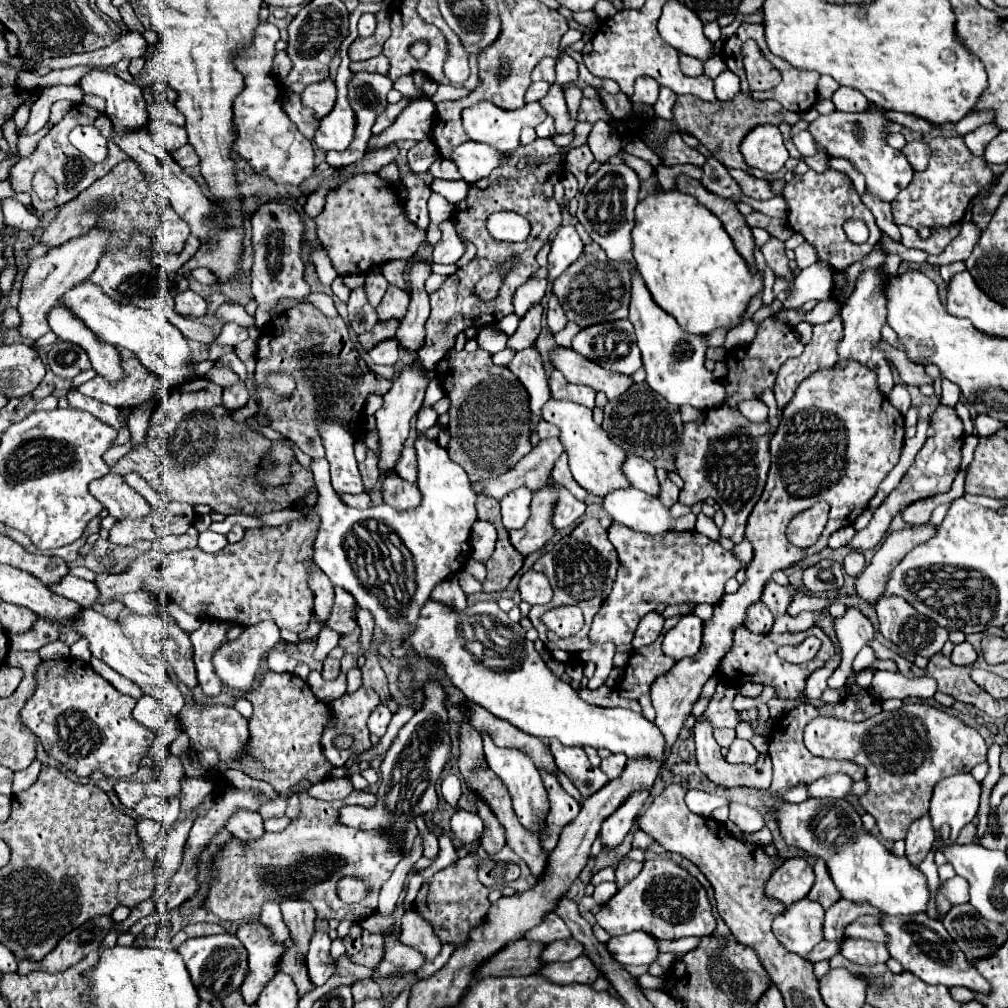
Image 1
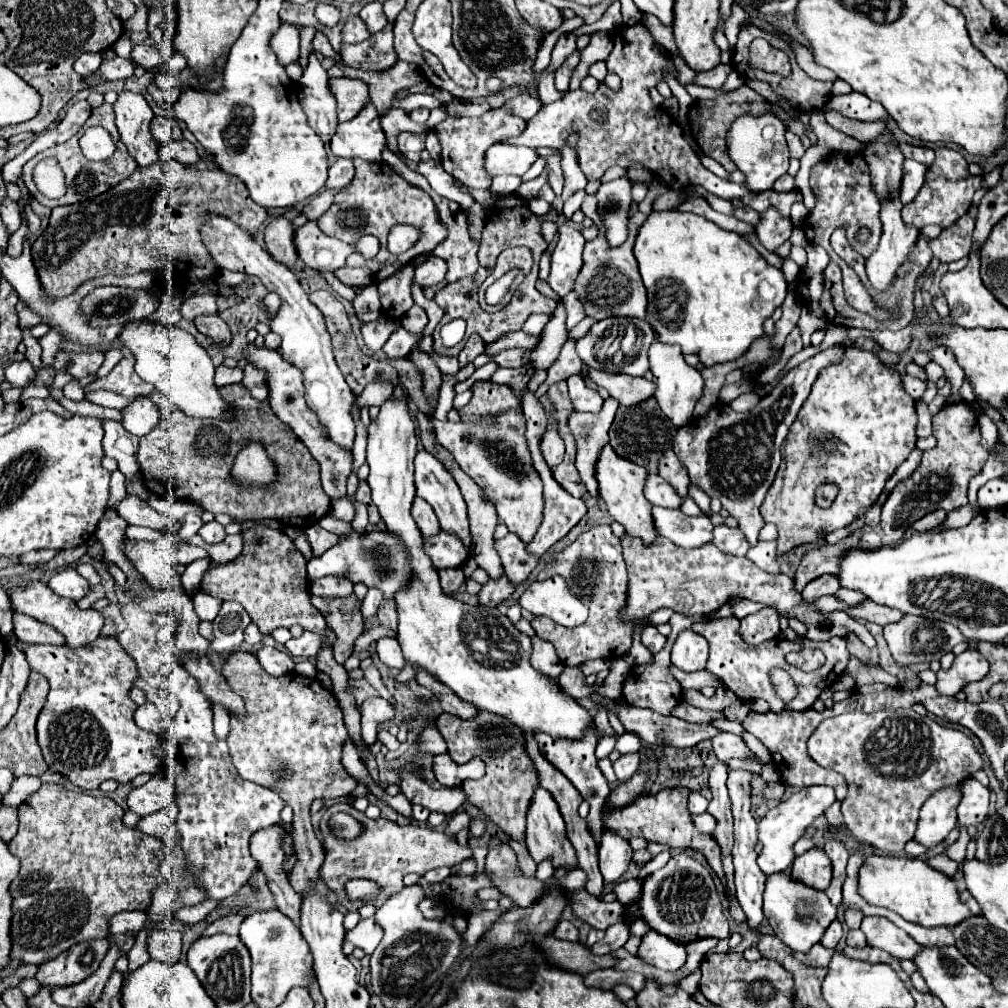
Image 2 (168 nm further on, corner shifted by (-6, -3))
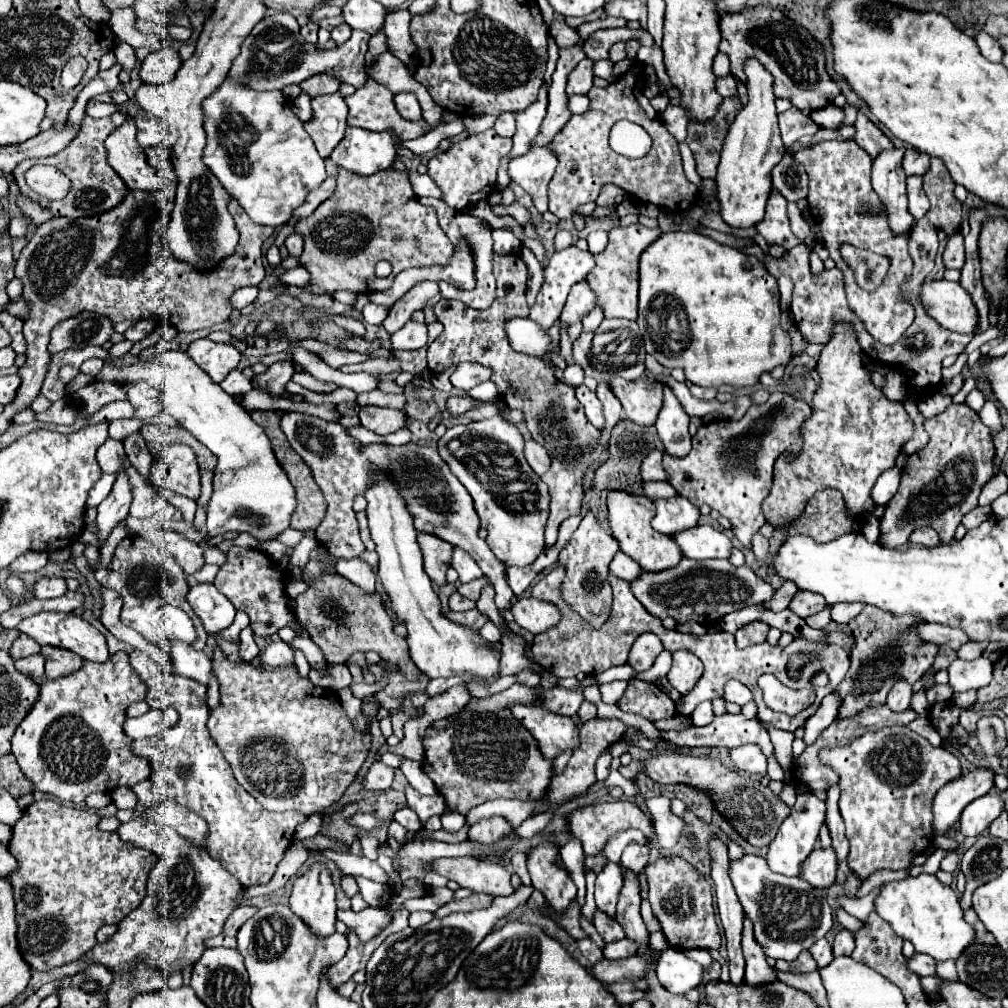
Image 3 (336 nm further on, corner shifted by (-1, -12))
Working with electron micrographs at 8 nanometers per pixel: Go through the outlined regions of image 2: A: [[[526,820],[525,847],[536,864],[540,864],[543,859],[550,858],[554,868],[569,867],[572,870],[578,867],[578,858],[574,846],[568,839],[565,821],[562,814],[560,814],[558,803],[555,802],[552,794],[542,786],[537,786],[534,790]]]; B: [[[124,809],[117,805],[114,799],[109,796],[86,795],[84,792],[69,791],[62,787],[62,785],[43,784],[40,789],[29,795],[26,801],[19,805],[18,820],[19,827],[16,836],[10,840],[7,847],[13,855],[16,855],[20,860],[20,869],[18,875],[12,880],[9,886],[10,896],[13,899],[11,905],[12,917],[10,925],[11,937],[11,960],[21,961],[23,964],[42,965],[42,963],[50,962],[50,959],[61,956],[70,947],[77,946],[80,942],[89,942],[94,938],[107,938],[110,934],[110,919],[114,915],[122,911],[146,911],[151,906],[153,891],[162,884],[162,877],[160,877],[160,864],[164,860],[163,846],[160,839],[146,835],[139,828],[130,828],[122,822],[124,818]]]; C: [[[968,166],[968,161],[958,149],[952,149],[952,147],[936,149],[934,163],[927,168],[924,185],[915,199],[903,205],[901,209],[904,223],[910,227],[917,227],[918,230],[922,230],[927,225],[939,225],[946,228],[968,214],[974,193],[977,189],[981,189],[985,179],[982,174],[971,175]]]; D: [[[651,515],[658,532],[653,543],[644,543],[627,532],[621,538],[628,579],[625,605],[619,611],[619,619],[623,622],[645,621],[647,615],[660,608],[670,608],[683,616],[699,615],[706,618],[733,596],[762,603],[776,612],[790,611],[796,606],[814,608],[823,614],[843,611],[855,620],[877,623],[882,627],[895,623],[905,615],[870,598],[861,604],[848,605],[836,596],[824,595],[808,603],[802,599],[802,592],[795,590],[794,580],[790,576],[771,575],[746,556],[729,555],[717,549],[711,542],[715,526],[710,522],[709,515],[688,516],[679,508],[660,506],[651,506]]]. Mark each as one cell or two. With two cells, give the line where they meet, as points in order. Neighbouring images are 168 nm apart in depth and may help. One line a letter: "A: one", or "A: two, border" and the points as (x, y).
A: one
B: one
C: one
D: two, border (658, 536), (661, 535), (668, 538), (683, 547), (700, 546), (711, 542)

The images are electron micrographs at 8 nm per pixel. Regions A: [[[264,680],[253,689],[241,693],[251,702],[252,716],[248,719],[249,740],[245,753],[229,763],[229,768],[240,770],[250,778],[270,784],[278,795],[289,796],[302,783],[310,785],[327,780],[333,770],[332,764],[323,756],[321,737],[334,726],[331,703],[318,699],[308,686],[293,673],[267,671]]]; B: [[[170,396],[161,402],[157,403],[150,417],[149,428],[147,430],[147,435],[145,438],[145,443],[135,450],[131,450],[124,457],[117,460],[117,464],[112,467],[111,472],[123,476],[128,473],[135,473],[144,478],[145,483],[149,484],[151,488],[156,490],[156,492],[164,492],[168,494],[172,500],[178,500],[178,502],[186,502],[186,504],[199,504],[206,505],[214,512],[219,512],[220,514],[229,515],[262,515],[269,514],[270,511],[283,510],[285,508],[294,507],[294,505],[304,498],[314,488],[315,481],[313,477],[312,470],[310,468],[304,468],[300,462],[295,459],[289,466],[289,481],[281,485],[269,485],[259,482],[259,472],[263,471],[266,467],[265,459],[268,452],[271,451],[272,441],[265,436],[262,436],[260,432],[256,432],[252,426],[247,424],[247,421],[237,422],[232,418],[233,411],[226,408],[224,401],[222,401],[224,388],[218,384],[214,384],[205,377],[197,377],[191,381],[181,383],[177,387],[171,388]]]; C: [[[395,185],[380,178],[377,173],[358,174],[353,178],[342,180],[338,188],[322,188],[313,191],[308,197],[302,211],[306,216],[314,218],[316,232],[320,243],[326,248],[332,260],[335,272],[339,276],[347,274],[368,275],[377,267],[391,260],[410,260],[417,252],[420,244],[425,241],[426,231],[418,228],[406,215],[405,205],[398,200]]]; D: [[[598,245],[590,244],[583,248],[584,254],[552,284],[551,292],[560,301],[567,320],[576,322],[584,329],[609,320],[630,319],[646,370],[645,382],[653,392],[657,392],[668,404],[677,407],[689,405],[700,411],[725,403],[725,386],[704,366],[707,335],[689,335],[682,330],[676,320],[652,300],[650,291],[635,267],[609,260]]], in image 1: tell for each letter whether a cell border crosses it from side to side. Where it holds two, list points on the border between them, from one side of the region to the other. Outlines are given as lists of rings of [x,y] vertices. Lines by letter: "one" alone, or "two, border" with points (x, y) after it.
A: one
B: one
C: two, border (330, 190), (324, 198), (321, 211), (314, 218)
D: two, border (634, 270), (631, 275), (632, 285), (628, 318)

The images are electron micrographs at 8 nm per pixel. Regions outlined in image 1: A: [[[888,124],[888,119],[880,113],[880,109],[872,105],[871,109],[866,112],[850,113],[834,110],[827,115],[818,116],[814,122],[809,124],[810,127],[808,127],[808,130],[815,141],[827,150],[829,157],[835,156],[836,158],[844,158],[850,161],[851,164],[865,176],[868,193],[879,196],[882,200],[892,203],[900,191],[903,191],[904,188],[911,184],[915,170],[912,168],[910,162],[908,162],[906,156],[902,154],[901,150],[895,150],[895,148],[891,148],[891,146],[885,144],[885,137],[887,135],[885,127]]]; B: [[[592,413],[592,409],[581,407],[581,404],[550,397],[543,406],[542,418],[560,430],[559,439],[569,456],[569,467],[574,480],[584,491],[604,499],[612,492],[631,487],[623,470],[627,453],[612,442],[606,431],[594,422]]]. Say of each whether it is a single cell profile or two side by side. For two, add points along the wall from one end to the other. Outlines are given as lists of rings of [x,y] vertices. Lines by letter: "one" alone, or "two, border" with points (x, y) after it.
A: one
B: one

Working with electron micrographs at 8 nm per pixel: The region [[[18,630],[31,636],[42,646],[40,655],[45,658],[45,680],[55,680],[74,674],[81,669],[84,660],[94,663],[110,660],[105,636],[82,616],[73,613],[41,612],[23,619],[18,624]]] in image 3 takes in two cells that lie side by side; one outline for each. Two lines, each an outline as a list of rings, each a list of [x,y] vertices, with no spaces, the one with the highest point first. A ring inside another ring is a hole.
[[[41,612],[31,616],[31,618],[23,619],[18,624],[18,630],[34,638],[42,647],[64,648],[81,656],[83,661],[104,663],[110,660],[105,636],[97,628],[94,628],[90,622],[84,620],[82,616],[73,613]]]
[[[43,646],[40,655],[45,658],[45,680],[55,680],[69,676],[81,669],[83,658],[64,648]]]

